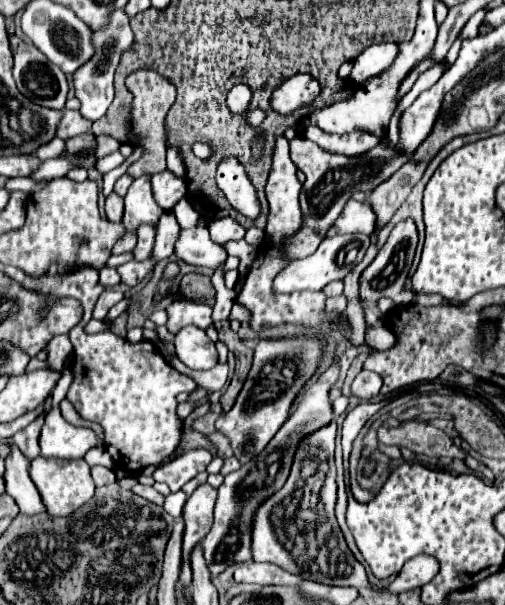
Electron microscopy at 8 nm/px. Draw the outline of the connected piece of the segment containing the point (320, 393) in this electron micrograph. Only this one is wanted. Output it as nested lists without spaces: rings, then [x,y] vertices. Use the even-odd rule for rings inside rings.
[[[338,342],[338,344],[340,346],[336,350],[334,364],[326,370],[326,374],[322,374],[322,378],[312,388],[308,388],[308,392],[304,394],[298,408],[292,412],[292,416],[286,420],[286,424],[282,424],[280,432],[276,432],[276,436],[272,438],[272,444],[268,444],[268,448],[264,448],[264,452],[260,452],[260,456],[252,458],[240,470],[224,476],[224,482],[218,488],[218,500],[216,500],[216,508],[214,508],[214,524],[202,542],[204,560],[206,560],[206,566],[212,574],[212,578],[218,576],[220,572],[224,572],[230,564],[252,560],[250,558],[250,532],[248,532],[252,512],[258,508],[258,504],[262,500],[266,500],[268,496],[272,496],[276,490],[280,490],[284,486],[290,466],[292,466],[292,456],[296,452],[296,444],[304,436],[308,436],[308,432],[314,432],[316,428],[328,424],[328,420],[334,420],[332,404],[328,402],[328,390],[336,382],[338,360],[346,352],[346,346],[342,346],[342,342]]]

